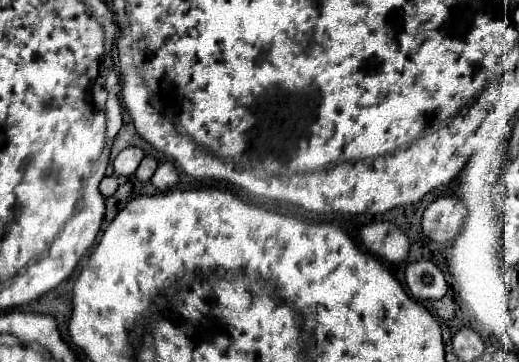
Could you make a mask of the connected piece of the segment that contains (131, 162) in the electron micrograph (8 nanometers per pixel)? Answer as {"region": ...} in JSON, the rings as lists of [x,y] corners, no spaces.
{"region":[[[127,147],[127,149],[123,149],[115,157],[115,161],[113,161],[115,175],[117,177],[119,175],[133,175],[137,171],[137,167],[139,167],[139,163],[141,163],[143,157],[145,157],[143,155],[143,149],[139,149],[139,147]]]}

